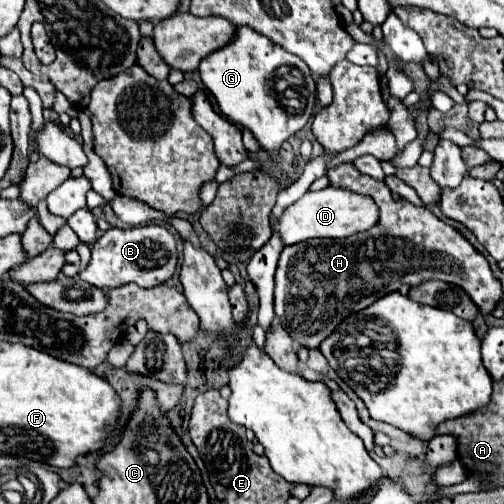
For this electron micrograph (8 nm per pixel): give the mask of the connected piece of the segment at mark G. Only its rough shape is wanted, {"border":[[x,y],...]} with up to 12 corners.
{"border":[[254,29],[198,67],[220,113],[252,131],[270,155],[308,123],[274,91],[282,65],[300,57]]}

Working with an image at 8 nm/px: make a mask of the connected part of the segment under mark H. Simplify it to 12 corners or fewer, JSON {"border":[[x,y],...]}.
{"border":[[352,163],[376,227],[282,251],[274,311],[320,343],[400,285],[442,279],[490,315],[502,285],[456,229]]}

